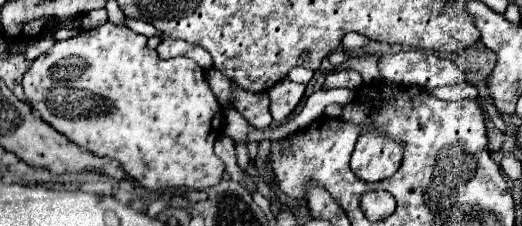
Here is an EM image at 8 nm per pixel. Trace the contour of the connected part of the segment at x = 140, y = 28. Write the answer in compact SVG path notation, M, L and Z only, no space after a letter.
M127 18L127 28L135 30L135 32L139 32L139 34L147 36L147 38L157 36L157 38L161 38L161 42L163 42L163 40L167 40L167 36L165 36L165 34L161 34L159 30L155 30L155 28L153 28L149 22L145 22L145 20L129 20L129 18Z

